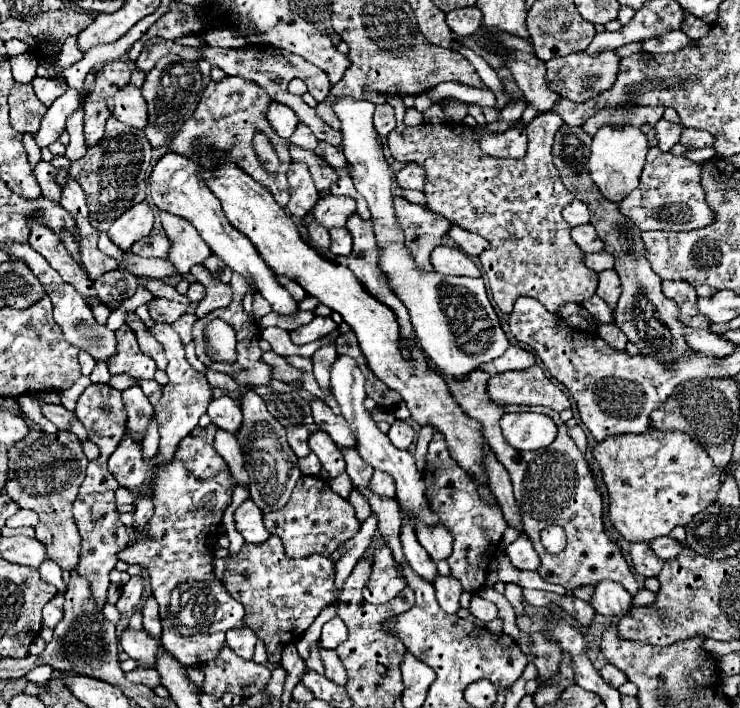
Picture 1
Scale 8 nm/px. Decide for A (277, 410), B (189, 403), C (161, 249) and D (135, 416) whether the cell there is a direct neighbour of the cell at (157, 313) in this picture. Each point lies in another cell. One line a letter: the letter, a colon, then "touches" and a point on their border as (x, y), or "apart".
A: apart
B: touches (163, 322)
C: apart
D: apart

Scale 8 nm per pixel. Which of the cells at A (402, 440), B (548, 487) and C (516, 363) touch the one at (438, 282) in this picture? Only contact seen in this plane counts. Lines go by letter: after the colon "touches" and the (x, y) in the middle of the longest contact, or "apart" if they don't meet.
A: apart
B: touches (463, 379)
C: touches (494, 358)

